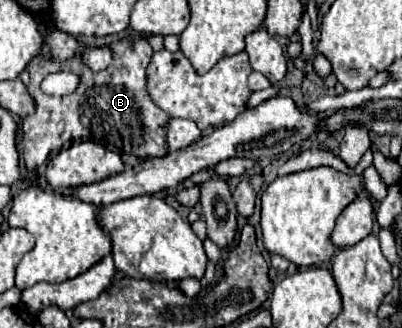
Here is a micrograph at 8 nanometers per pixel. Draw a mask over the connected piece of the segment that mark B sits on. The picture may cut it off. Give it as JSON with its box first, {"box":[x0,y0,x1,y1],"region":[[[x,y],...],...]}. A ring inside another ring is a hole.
{"box":[22,39,172,171],"region":[[[118,39],[110,45],[106,45],[114,59],[106,71],[92,73],[84,57],[76,53],[74,57],[66,61],[56,61],[46,55],[36,55],[30,65],[28,73],[32,77],[32,83],[28,87],[32,99],[36,101],[36,111],[28,117],[22,117],[22,155],[24,165],[28,171],[38,169],[46,163],[48,155],[54,149],[60,149],[62,135],[68,135],[68,139],[74,139],[72,127],[78,125],[76,117],[96,117],[96,135],[78,135],[78,139],[90,139],[94,143],[122,143],[122,151],[128,153],[128,139],[130,139],[130,151],[132,155],[140,159],[148,157],[164,157],[166,155],[166,123],[172,119],[162,111],[148,95],[146,91],[146,67],[152,59],[152,47],[148,39]],[[56,71],[74,71],[80,75],[80,85],[72,95],[66,97],[52,97],[44,95],[40,89],[40,81]]]}

